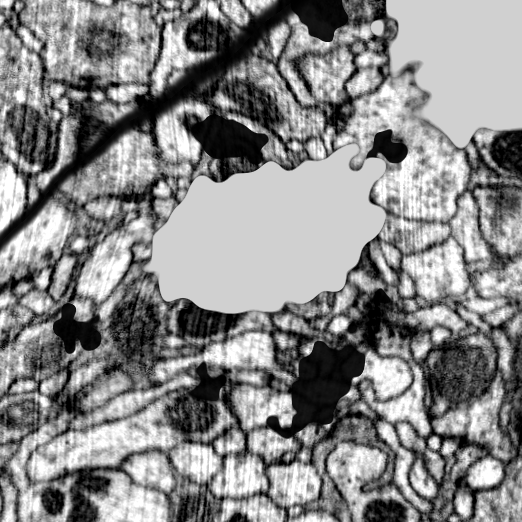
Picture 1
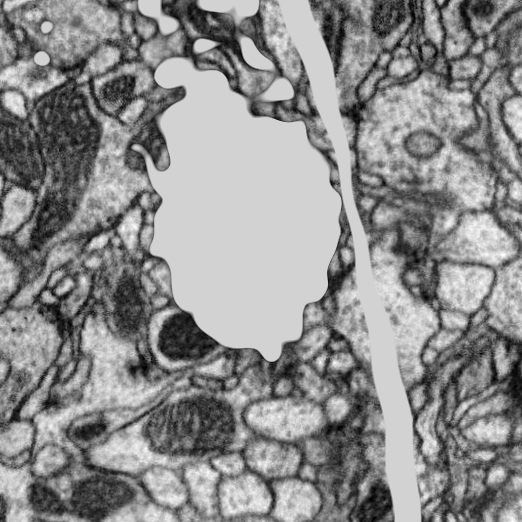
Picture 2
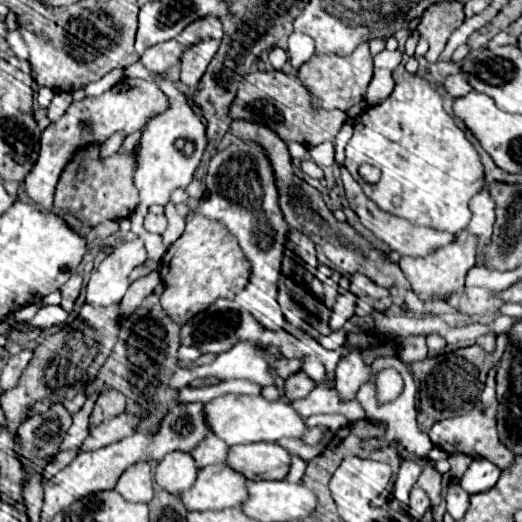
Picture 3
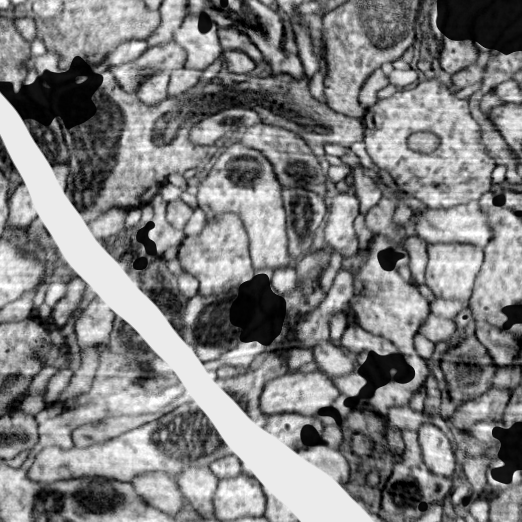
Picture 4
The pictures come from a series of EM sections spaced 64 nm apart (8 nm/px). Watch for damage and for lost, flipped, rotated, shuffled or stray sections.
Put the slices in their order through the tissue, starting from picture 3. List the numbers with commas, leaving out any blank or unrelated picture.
3, 1, 4, 2

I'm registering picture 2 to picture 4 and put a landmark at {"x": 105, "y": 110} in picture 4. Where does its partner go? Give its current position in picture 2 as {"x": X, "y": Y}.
{"x": 82, "y": 125}

